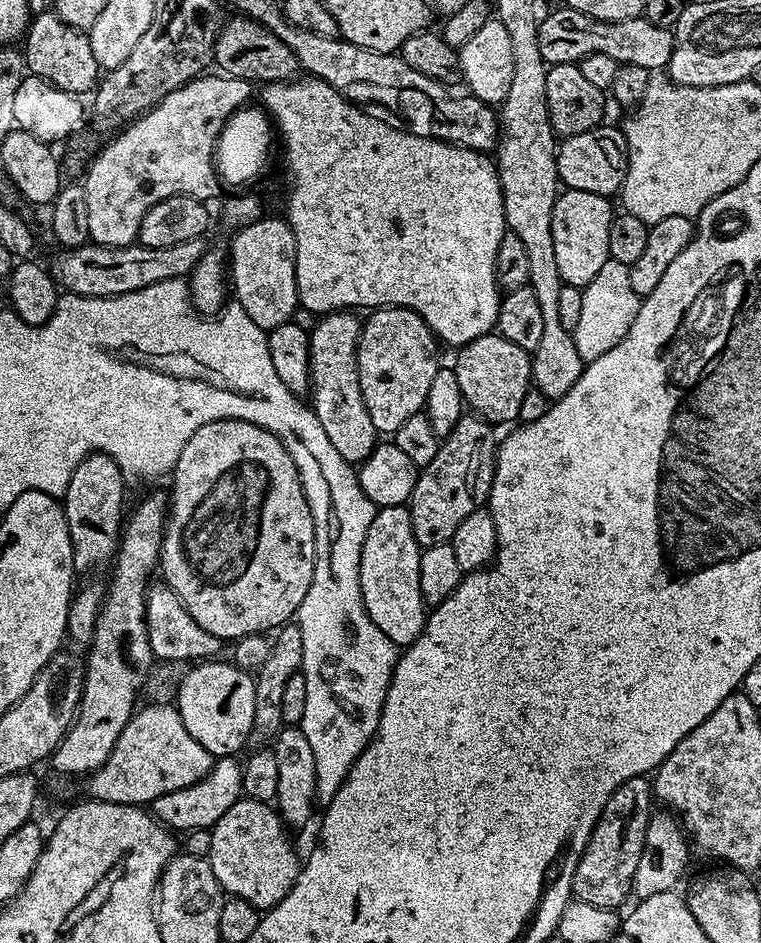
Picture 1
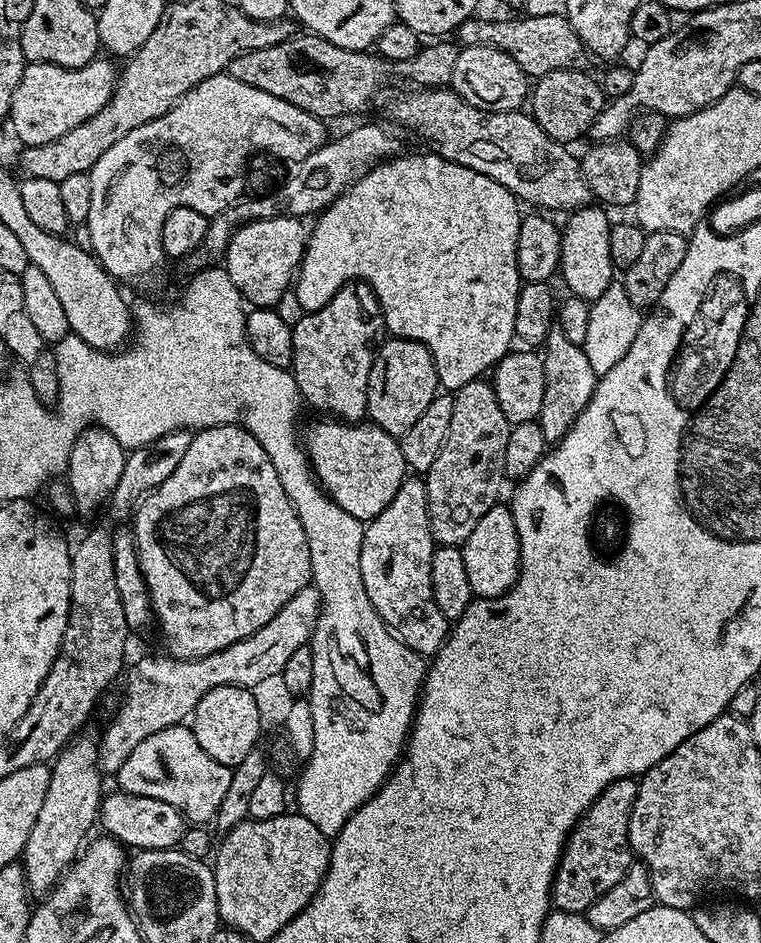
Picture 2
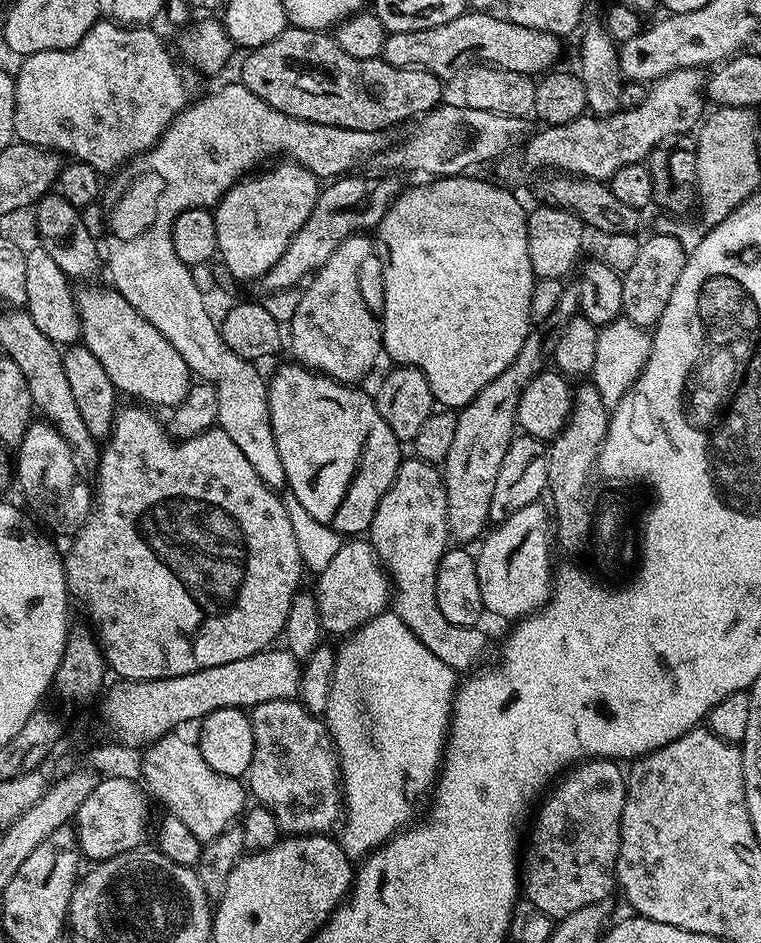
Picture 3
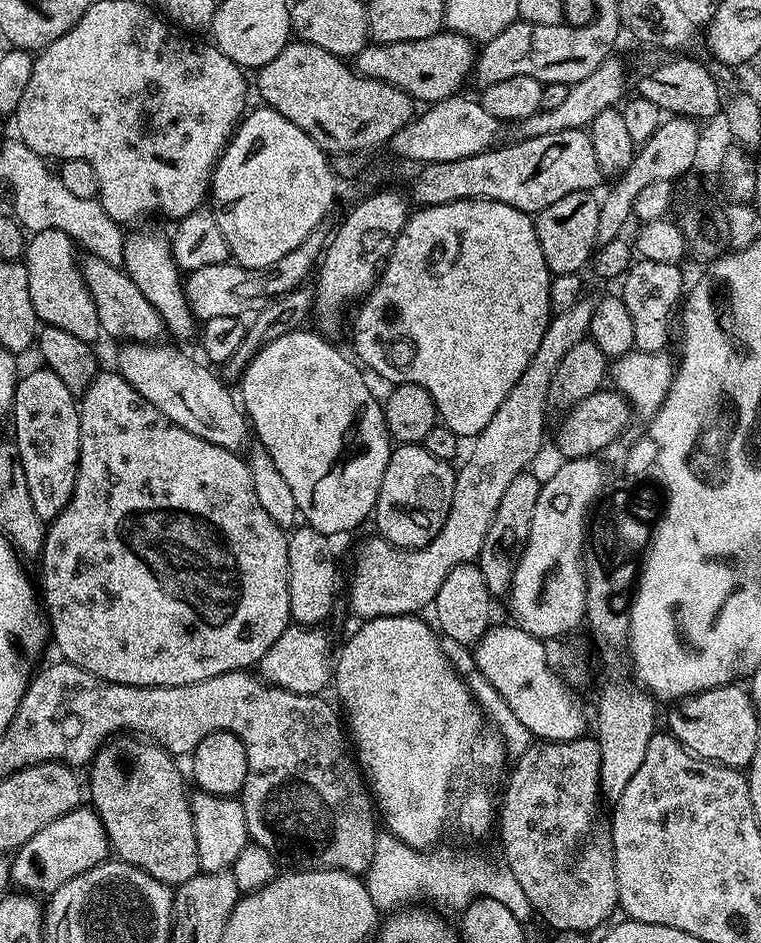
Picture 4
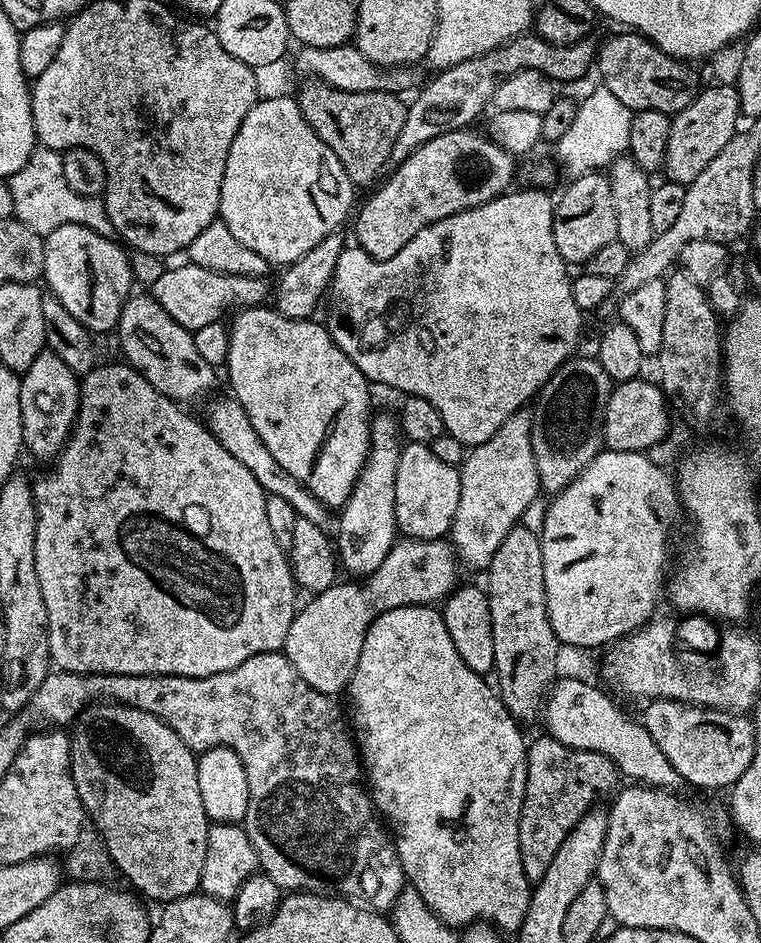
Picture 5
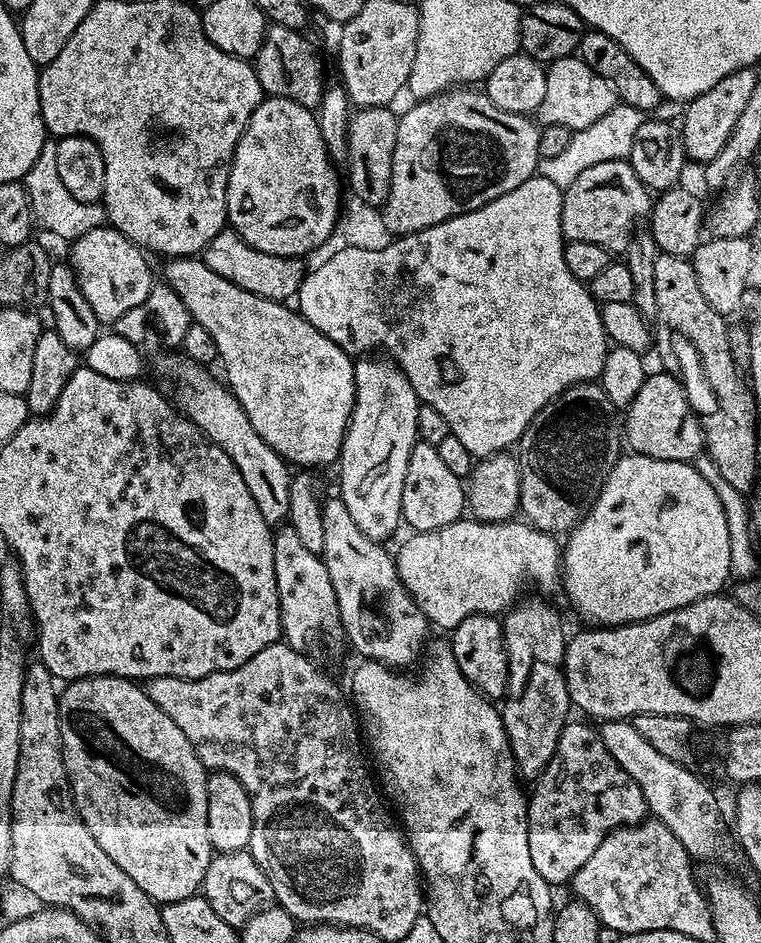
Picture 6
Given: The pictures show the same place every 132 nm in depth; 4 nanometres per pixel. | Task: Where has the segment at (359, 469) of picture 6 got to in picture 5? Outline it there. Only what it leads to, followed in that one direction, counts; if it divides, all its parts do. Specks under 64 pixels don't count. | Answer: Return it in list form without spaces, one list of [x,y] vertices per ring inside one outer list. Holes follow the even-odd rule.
[[[388,412],[371,417],[370,444],[368,457],[356,479],[350,498],[339,509],[340,529],[334,532],[334,547],[339,563],[352,578],[367,578],[382,566],[386,554],[398,539],[394,518],[394,478],[398,478],[398,458],[402,447],[400,421]]]

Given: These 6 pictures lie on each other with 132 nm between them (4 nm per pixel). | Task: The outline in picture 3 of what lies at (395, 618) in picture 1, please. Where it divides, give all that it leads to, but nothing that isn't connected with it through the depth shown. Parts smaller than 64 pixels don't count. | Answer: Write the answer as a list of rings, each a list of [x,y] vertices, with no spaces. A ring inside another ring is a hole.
[[[415,458],[401,459],[390,490],[386,490],[382,502],[378,502],[370,529],[370,543],[388,574],[392,591],[390,604],[398,618],[402,618],[402,622],[414,630],[414,636],[456,673],[475,669],[488,644],[483,627],[454,626],[446,622],[442,610],[438,610],[438,562],[449,547],[450,537],[444,473],[437,465]]]

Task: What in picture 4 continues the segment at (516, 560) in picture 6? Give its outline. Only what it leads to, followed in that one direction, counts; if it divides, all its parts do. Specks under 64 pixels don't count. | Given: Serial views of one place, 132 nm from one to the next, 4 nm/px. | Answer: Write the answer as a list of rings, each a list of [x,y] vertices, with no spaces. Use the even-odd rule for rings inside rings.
[[[295,622],[289,623],[278,642],[266,650],[260,659],[258,672],[270,684],[290,690],[294,694],[315,696],[323,693],[324,687],[329,687],[334,676],[334,648],[328,645],[328,636],[320,626],[305,626]]]

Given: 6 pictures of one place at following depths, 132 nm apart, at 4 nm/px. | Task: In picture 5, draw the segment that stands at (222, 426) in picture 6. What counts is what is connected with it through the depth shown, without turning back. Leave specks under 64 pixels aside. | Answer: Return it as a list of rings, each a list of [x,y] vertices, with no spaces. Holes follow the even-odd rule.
[[[129,295],[114,329],[115,335],[120,335],[120,348],[128,367],[181,405],[202,399],[215,386],[217,369],[200,357],[192,333],[178,326],[152,295],[136,295]]]

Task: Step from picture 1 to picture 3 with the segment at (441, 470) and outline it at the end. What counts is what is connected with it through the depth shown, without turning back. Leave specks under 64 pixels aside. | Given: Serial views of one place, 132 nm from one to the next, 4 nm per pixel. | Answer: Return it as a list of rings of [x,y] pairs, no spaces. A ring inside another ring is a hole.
[[[576,286],[565,287],[562,299],[550,313],[550,318],[539,321],[529,331],[526,342],[522,342],[522,350],[518,350],[518,358],[514,358],[514,362],[510,362],[510,366],[506,366],[506,370],[502,370],[502,374],[498,374],[494,382],[488,383],[465,408],[456,412],[458,430],[454,434],[454,443],[450,445],[450,454],[446,454],[442,465],[448,535],[453,541],[479,541],[489,527],[490,498],[494,498],[494,482],[498,482],[502,458],[506,458],[506,450],[518,428],[516,411],[522,390],[526,390],[528,383],[539,372],[549,367],[558,338],[562,338],[562,326],[566,326],[566,322],[570,322],[570,318],[574,318],[579,311]]]

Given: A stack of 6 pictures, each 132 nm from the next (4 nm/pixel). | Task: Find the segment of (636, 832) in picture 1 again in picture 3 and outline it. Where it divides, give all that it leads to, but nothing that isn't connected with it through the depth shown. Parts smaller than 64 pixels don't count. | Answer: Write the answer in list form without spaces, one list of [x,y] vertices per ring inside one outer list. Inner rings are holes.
[[[585,760],[583,764],[567,769],[539,801],[540,813],[532,824],[532,849],[526,852],[526,875],[522,880],[526,900],[528,896],[535,911],[553,918],[569,916],[574,910],[582,910],[582,906],[605,903],[612,888],[614,892],[617,887],[620,827],[628,793],[626,772],[620,768],[623,767],[615,760]]]

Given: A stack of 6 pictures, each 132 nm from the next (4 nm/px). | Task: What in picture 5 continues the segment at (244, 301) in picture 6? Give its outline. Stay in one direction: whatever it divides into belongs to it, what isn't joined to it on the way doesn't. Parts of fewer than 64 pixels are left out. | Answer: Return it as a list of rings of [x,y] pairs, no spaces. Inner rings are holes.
[[[268,307],[242,308],[231,317],[228,329],[230,354],[226,365],[228,380],[232,383],[231,395],[242,406],[242,410],[246,410],[246,418],[250,418],[254,430],[258,430],[258,438],[262,438],[262,442],[266,442],[266,450],[270,450],[270,454],[274,454],[278,466],[282,466],[282,470],[286,470],[286,474],[298,478],[298,482],[302,482],[302,486],[306,486],[306,490],[310,490],[310,494],[314,494],[314,498],[318,498],[318,502],[322,502],[330,510],[339,510],[350,498],[356,485],[356,479],[360,477],[360,471],[368,457],[370,430],[372,429],[370,417],[374,412],[372,400],[368,397],[370,381],[362,374],[362,370],[358,370],[358,366],[354,366],[351,356],[344,353],[343,348],[337,346],[323,323],[315,324],[315,319],[312,318],[292,320],[290,317],[284,317],[275,307]]]

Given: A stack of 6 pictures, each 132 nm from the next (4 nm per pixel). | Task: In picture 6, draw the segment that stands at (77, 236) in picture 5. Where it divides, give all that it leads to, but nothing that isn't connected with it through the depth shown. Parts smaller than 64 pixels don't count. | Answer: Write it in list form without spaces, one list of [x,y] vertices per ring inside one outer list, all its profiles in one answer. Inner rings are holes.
[[[111,226],[82,234],[71,241],[70,248],[70,263],[76,275],[76,285],[82,290],[86,302],[90,302],[90,310],[94,310],[101,325],[115,325],[118,318],[143,309],[154,283],[152,272],[148,269],[149,257],[144,249]]]

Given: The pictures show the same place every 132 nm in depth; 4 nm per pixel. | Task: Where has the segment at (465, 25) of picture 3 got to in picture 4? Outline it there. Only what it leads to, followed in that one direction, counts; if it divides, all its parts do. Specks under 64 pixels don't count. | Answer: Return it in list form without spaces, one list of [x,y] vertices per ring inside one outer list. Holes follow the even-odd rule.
[[[441,30],[430,34],[430,38],[418,38],[410,42],[369,42],[354,57],[354,67],[361,76],[386,82],[405,92],[413,101],[424,100],[425,105],[430,105],[457,95],[463,89],[460,87],[463,86],[464,79],[468,80],[473,75],[477,53],[473,41],[457,32]]]

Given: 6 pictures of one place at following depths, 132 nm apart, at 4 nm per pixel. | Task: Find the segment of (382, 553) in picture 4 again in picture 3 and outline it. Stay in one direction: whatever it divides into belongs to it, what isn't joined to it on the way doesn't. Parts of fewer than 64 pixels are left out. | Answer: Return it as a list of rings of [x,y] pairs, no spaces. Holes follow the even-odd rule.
[[[348,538],[330,558],[326,567],[319,569],[314,587],[320,627],[325,633],[333,632],[339,638],[347,637],[367,620],[385,611],[390,604],[390,581],[384,565],[376,557],[376,549],[364,538]]]

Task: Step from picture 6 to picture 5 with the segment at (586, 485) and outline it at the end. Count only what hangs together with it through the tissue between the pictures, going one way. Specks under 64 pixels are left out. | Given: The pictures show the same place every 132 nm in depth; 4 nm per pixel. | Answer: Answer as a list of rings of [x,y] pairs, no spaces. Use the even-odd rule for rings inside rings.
[[[577,354],[544,383],[535,397],[532,413],[532,449],[540,487],[555,494],[570,486],[578,474],[604,448],[601,424],[614,382],[591,355]]]

